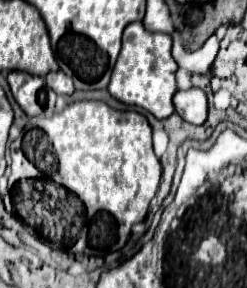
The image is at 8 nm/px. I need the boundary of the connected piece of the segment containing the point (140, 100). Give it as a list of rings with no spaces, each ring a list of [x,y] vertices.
[[[132,23],[124,29],[122,49],[112,71],[108,91],[114,99],[150,111],[156,119],[166,119],[174,113],[172,95],[176,93],[176,61],[170,55],[172,39],[166,33],[150,33],[142,23]]]

